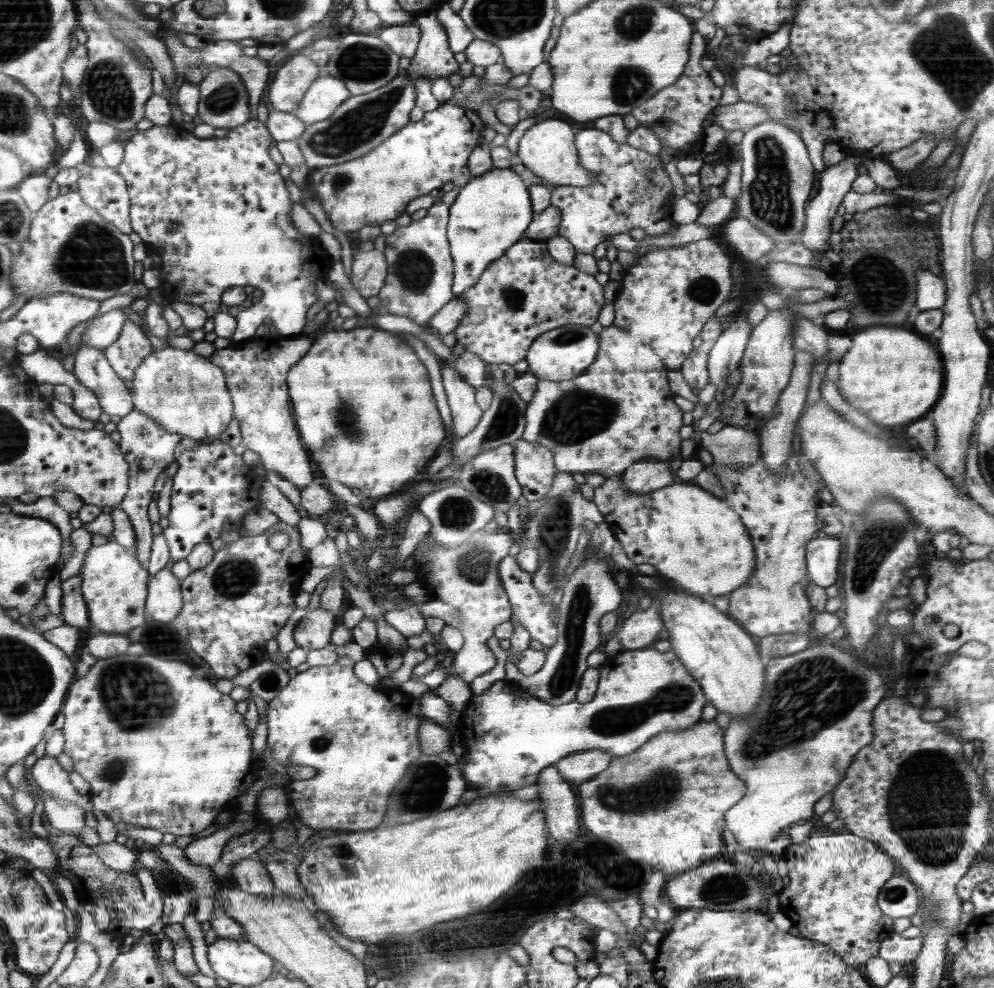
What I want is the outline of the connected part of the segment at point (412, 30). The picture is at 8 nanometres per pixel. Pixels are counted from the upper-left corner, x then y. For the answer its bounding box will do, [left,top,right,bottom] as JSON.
[376,24,421,59]

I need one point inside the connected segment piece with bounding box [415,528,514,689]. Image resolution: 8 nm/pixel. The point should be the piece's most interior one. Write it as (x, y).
(467, 576)

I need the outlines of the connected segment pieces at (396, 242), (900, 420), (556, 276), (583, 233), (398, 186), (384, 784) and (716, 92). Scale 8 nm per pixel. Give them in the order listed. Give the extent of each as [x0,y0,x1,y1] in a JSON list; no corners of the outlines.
[[379,200,455,326],[838,328,942,426],[453,238,606,365],[551,127,674,253],[308,102,485,232],[265,656,425,832],[630,55,722,158]]

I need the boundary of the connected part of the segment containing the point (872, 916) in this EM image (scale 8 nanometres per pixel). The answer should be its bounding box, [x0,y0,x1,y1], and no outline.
[777,826,894,967]

